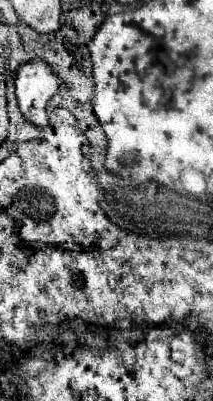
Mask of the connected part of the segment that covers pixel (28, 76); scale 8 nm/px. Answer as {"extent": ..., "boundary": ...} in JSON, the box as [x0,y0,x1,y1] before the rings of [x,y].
{"extent":[16,59,60,127],"boundary":[[[44,59],[22,63],[16,71],[16,97],[22,115],[40,127],[48,125],[46,103],[58,91],[60,77]]]}

